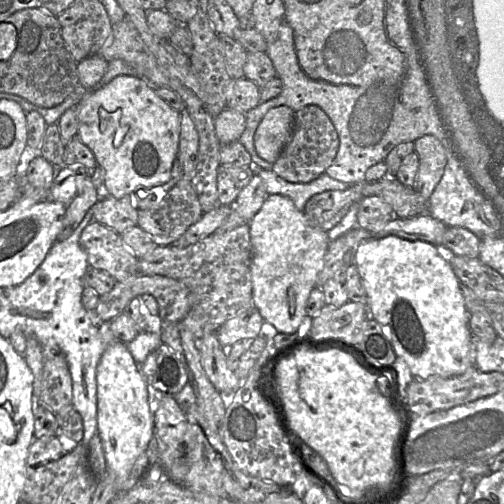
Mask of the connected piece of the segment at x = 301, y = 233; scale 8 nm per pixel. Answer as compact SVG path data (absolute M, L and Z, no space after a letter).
M270 194L255 216L248 223L252 245L251 279L253 305L265 322L272 324L278 332L294 334L305 316L307 300L316 286L317 276L323 268L329 246L326 231L312 225L306 215L298 210L293 201L280 194Z

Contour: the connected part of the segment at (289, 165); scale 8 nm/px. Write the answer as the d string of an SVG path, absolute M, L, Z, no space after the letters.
M307 105L294 113L293 130L272 171L292 183L308 183L324 174L339 148L337 131L328 115L317 105Z

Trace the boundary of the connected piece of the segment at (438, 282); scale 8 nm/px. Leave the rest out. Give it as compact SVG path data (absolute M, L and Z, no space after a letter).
M394 235L378 239L368 239L361 242L355 252L354 264L357 266L362 282L368 295L368 312L374 318L392 344L397 357L402 357L407 363L411 373L417 379L425 380L430 377L453 377L463 374L468 367L475 365L475 340L469 329L469 311L465 305L464 297L451 263L441 247L421 240L407 240Z

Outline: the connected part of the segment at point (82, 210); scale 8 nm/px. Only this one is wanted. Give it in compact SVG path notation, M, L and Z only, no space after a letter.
M78 176L76 179L76 193L73 200L67 206L63 229L57 237L57 241L68 238L87 212L98 201L98 188L95 188L92 184L91 176Z

